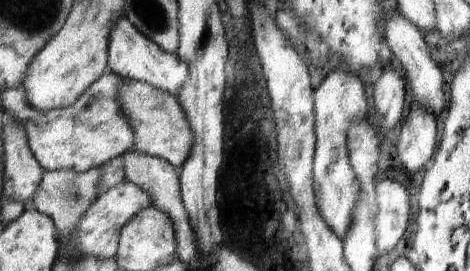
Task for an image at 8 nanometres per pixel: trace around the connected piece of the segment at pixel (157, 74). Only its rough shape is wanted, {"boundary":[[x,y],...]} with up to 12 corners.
{"boundary":[[126,18],[111,34],[108,71],[180,96],[188,64]]}

